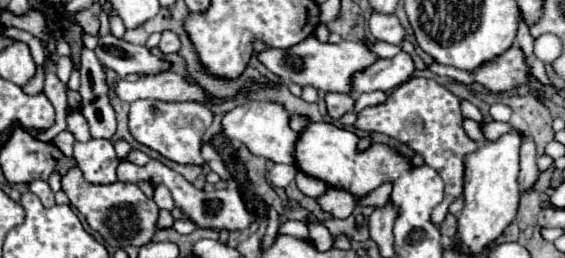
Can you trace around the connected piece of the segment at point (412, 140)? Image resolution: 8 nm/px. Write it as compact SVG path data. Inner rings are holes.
M411 77L409 81L393 89L387 95L385 103L363 109L355 121L355 127L369 133L377 131L399 139L401 143L421 153L425 165L431 165L441 175L441 179L445 181L445 199L433 209L431 215L431 221L439 225L447 215L447 207L463 193L463 157L477 151L477 143L471 141L463 131L461 101L433 79Z

